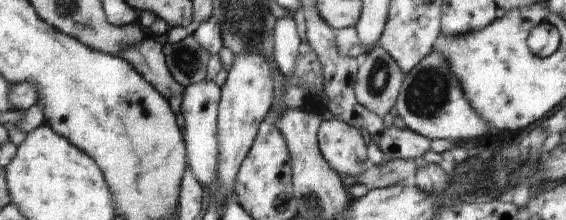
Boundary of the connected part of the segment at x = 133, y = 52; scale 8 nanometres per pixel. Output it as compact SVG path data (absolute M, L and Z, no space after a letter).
M144 39L140 44L126 47L117 56L129 61L162 96L183 94L185 87L174 80L166 66L162 39Z

